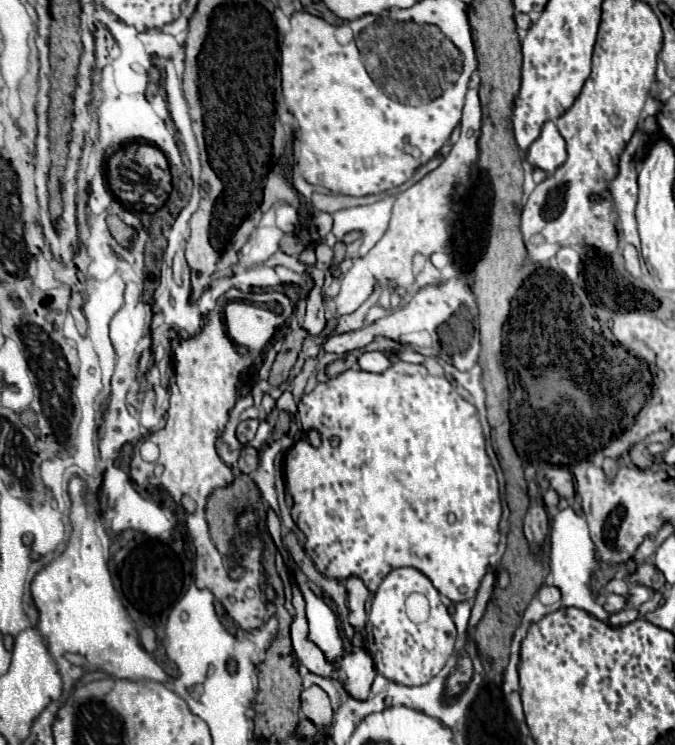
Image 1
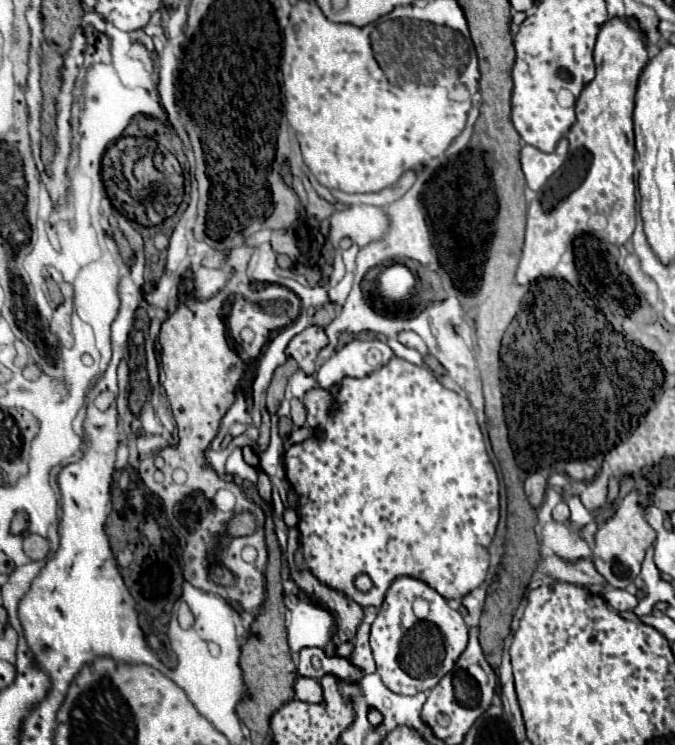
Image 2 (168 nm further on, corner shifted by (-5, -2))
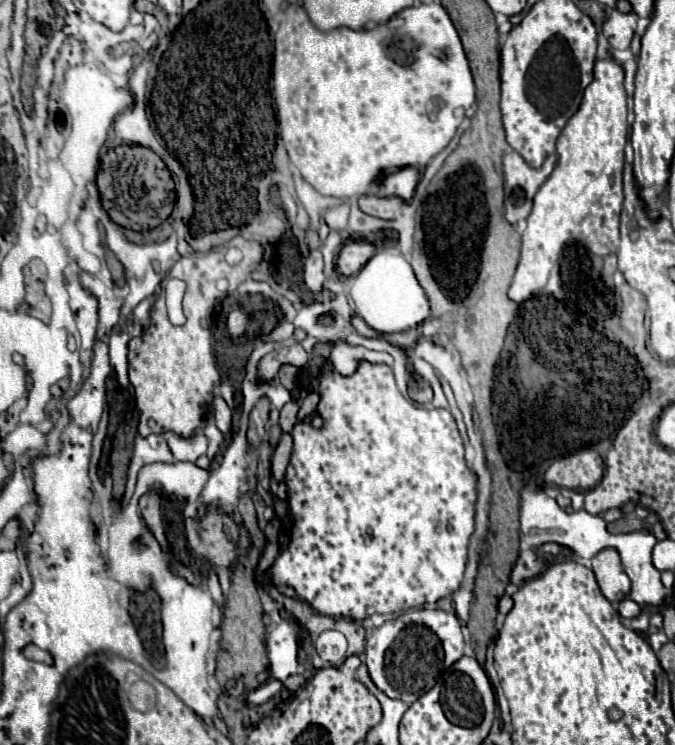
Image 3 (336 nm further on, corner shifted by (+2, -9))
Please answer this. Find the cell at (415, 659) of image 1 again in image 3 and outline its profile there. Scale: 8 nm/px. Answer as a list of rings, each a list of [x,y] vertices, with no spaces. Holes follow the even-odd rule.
[[[410,610],[396,620],[384,622],[366,638],[364,662],[372,682],[388,696],[406,704],[426,694],[440,674],[464,654],[462,628],[454,612],[444,610]]]

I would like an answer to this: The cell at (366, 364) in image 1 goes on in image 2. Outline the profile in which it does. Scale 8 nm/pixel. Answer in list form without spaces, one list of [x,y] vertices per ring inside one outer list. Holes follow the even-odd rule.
[[[353,339],[329,357],[317,371],[317,383],[323,389],[339,383],[343,377],[365,377],[383,367],[393,357],[393,349],[385,341]]]

